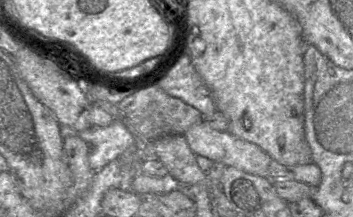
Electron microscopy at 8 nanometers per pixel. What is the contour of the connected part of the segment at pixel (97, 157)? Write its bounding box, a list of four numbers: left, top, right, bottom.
[60,121,136,172]

